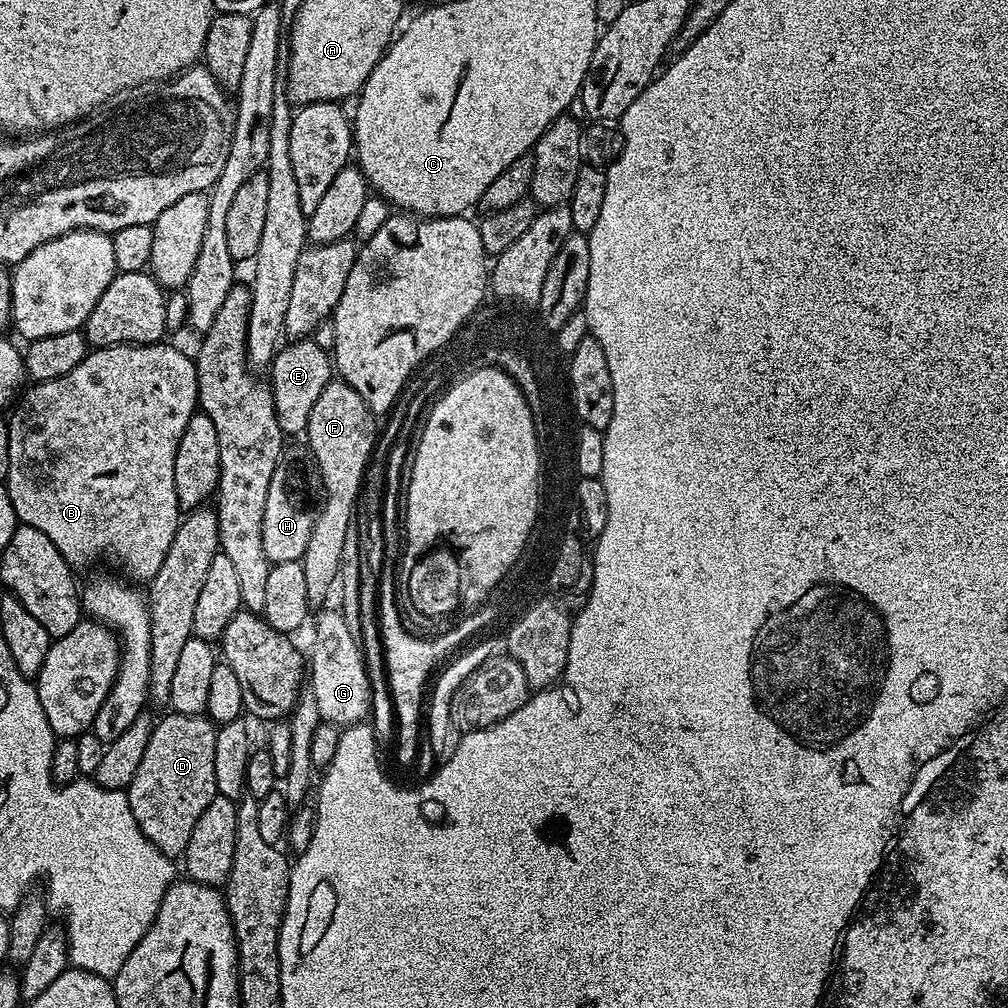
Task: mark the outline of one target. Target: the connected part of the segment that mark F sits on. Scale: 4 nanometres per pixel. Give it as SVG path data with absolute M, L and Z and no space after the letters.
M333 378L322 390L314 410L310 410L310 422L306 429L308 448L314 461L318 480L324 483L324 501L319 501L316 521L310 530L310 542L306 542L304 558L300 561L302 570L306 570L306 594L312 606L323 605L330 589L330 582L338 572L342 560L343 539L346 530L354 525L356 499L360 497L360 487L364 481L364 471L368 459L372 456L372 447L376 445L378 420L362 402L358 390L339 378Z

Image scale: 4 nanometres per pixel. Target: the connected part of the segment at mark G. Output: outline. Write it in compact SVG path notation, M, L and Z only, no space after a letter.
M327 609L319 612L314 626L312 650L308 652L308 682L318 701L321 721L333 727L352 727L365 721L370 712L371 688L363 653L343 615Z

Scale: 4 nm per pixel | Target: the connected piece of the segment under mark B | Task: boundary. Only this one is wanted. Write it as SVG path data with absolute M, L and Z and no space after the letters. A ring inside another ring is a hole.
M168 343L119 344L109 348L92 348L82 358L82 362L78 362L78 366L70 370L70 374L33 383L32 389L19 397L20 405L16 404L11 409L12 416L7 417L10 430L10 470L6 483L16 519L20 524L34 526L34 530L42 530L42 534L46 534L46 538L50 538L50 542L58 546L58 554L62 554L64 561L73 569L84 568L105 556L124 567L125 577L136 582L150 582L154 574L158 574L158 566L162 566L166 550L170 550L170 542L174 542L174 534L182 519L178 490L174 486L174 458L178 454L178 442L182 442L186 422L190 422L193 412L198 408L198 378L195 359Z

